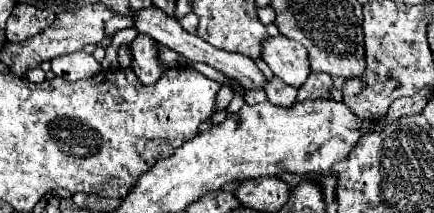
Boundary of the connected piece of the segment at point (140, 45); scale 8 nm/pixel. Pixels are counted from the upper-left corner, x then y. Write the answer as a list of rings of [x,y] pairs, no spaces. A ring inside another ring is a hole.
[[[139,33],[127,47],[131,47],[131,69],[135,71],[137,79],[143,85],[157,83],[159,75],[163,75],[163,65],[159,61],[159,45],[155,39]]]

